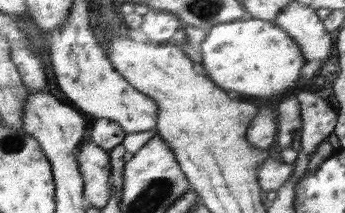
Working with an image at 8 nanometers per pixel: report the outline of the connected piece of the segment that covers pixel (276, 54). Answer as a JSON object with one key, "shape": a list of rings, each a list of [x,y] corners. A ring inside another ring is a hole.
{"shape":[[[252,18],[236,19],[210,29],[202,42],[206,74],[227,91],[234,91],[258,103],[277,103],[300,82],[300,70],[307,62],[295,40],[276,23]]]}

